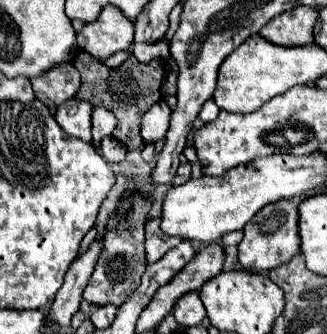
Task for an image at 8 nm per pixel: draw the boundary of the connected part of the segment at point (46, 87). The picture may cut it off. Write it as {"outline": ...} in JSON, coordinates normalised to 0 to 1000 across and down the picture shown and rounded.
{"outline":[[[205,183],[119,231],[101,231],[95,249],[101,249],[107,290],[131,302],[150,326],[168,326],[235,278],[248,237],[229,195]]]}

